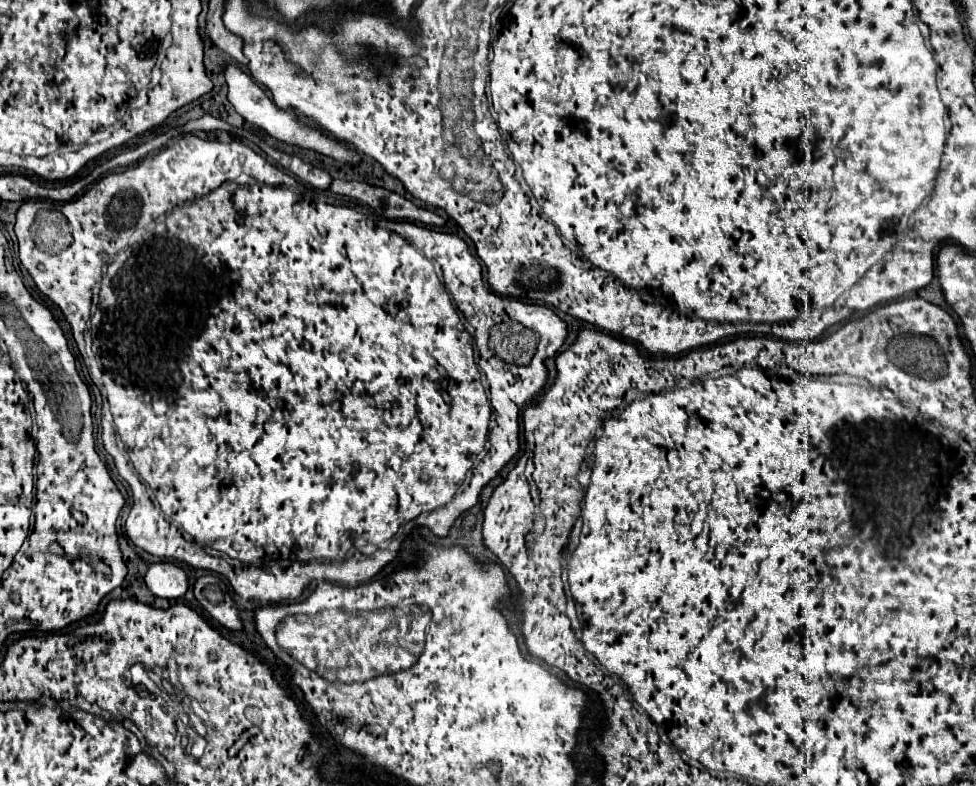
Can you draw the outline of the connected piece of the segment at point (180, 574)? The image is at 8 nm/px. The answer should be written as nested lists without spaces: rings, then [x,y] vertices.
[[[159,562],[149,566],[145,584],[159,598],[181,598],[189,588],[185,570],[173,562]]]

